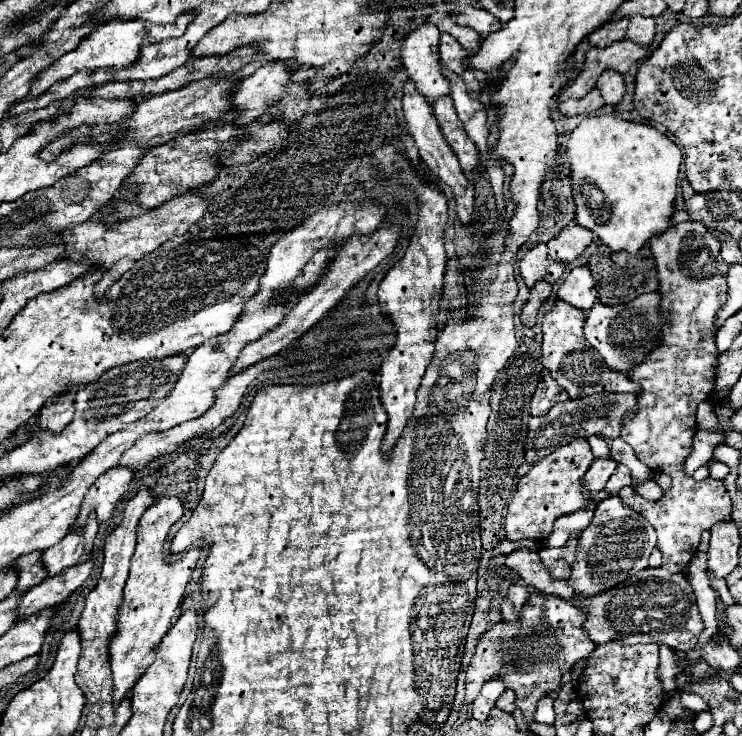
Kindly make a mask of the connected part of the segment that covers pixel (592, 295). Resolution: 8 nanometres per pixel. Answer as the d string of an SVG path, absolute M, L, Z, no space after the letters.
M587 264L573 268L569 272L565 282L557 290L557 298L575 306L575 308L581 308L581 310L589 310L597 302L595 280L593 280Z

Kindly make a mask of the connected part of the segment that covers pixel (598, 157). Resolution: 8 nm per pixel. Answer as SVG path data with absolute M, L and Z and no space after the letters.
M587 116L581 120L581 124L573 130L573 134L569 136L569 144L567 144L567 156L571 162L571 182L573 182L573 198L575 198L575 206L577 206L577 224L583 228L589 228L591 232L597 234L597 238L609 246L611 250L619 252L625 250L629 254L637 254L653 236L663 234L671 224L671 216L675 214L675 196L677 196L677 176L679 176L679 166L683 162L683 152L661 132L657 132L653 126L649 124L635 124L635 122L625 122L625 120L617 120L615 116Z

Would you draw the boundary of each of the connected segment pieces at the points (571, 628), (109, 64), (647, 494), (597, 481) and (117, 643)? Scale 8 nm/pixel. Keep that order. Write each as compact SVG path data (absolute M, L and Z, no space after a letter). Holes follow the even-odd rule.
M531 594L529 604L521 614L523 616L517 620L517 624L499 622L485 632L485 636L481 636L481 644L477 644L477 652L467 670L465 704L475 700L485 682L499 678L505 680L507 688L515 690L517 708L521 708L523 716L531 720L537 700L557 690L561 684L561 674L569 672L575 662L589 658L597 644L585 636L585 612L557 596L545 598L545 594Z
M185 12L181 14L173 24L145 24L145 20L127 20L127 18L111 18L109 22L101 24L89 38L83 38L81 44L65 54L61 60L57 60L53 66L45 68L41 72L41 76L37 76L37 80L31 84L31 90L29 90L29 96L27 98L37 98L41 96L43 92L47 92L51 88L51 84L55 84L57 80L67 80L69 76L73 76L75 72L79 70L87 70L87 72L93 72L97 68L127 68L131 66L133 62L137 62L139 54L141 54L141 46L145 42L151 42L151 44L157 44L165 38L171 38L171 36L181 36L187 28L187 24L193 20L193 12Z
M649 478L649 480L645 480L645 482L639 482L637 486L637 494L639 496L643 496L643 498L647 498L647 500L657 500L657 498L661 498L661 494L663 494L663 490L659 488L659 484L653 480L653 478Z
M593 460L593 464L589 466L589 472L585 472L585 478L583 478L583 492L587 496L595 496L599 490L605 488L615 468L617 468L615 460Z
M159 498L145 510L137 526L137 548L131 558L129 580L123 590L123 602L117 614L117 630L109 642L109 662L113 672L113 702L125 700L135 682L143 676L145 668L153 662L155 648L171 628L171 620L177 618L185 588L191 572L199 560L199 550L183 554L183 562L163 560L163 544L169 528L183 516L183 504L179 498ZM183 564L183 568L179 568Z

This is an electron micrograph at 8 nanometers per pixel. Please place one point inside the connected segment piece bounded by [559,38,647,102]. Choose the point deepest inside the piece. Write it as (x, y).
(620, 56)

